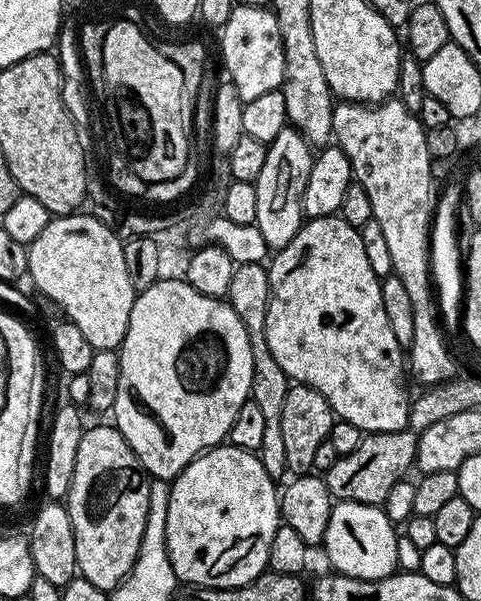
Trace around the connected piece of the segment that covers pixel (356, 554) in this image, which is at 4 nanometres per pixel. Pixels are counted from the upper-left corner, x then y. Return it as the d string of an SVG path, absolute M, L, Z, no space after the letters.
M341 500L332 505L322 551L328 555L329 562L336 567L333 569L341 576L353 576L359 580L381 580L397 571L397 539L397 529L388 519L383 507Z

